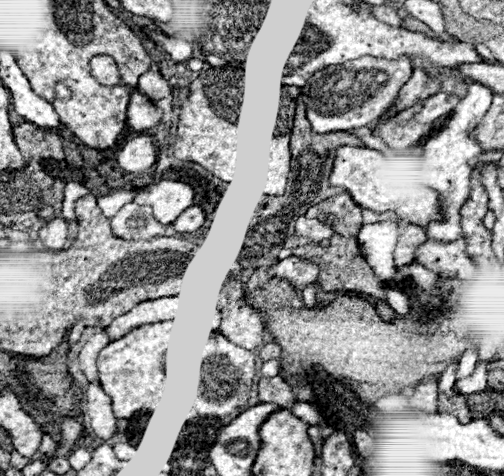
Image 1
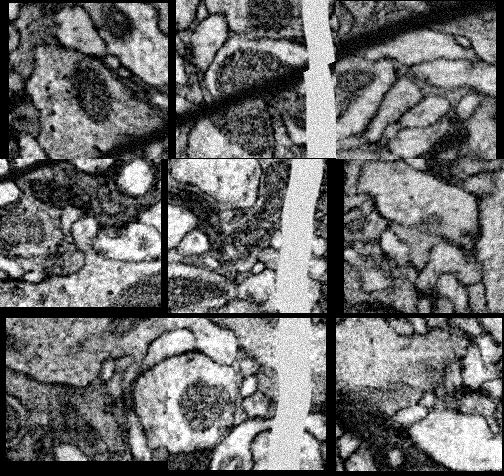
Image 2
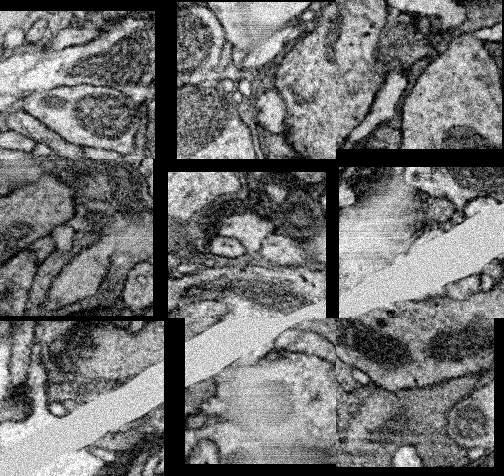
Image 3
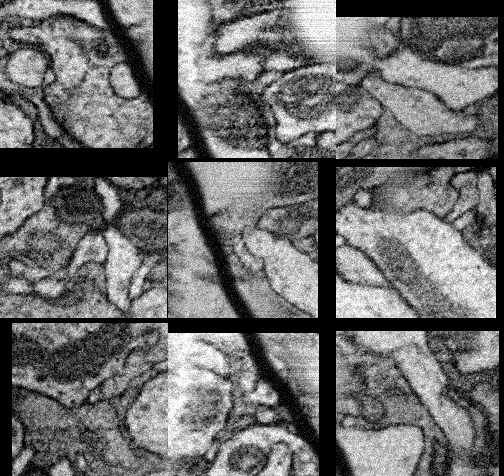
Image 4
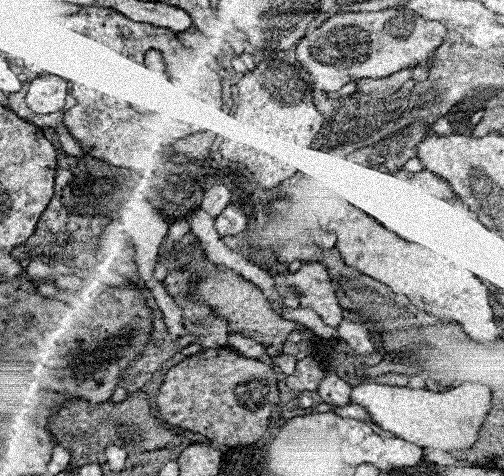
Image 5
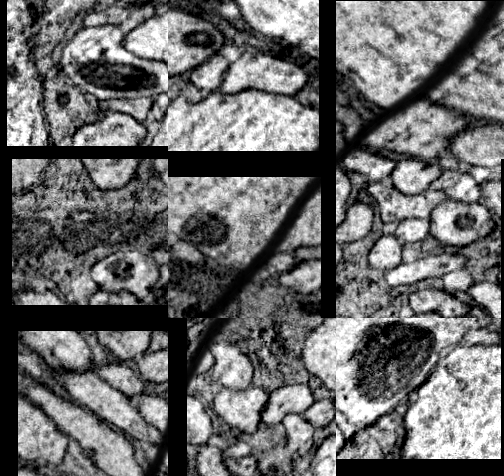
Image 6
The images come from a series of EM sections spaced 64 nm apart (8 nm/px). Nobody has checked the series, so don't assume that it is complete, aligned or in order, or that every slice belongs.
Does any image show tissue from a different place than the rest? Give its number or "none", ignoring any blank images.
6

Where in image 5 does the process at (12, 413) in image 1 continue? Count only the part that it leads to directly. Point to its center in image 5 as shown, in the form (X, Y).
(88, 475)

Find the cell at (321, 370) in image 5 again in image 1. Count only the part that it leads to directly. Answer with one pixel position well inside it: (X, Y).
(277, 390)

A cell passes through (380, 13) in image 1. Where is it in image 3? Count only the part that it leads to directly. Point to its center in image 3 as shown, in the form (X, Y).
(78, 37)

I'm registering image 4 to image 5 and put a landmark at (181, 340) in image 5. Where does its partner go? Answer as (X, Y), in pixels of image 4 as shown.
(160, 355)

